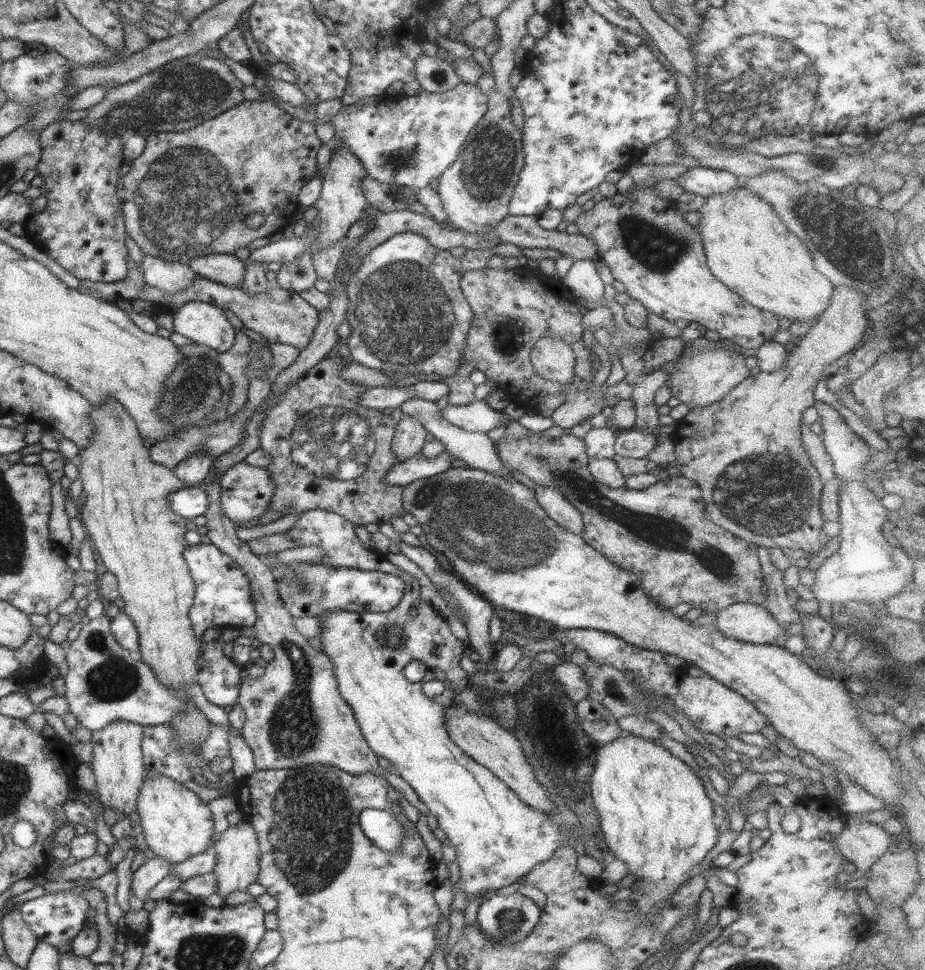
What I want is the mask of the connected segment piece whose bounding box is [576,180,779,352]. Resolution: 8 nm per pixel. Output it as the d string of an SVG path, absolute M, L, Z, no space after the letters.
M653 180L636 182L635 191L616 193L608 200L596 202L593 209L584 211L577 218L579 232L596 245L597 254L603 254L604 262L614 279L626 287L626 294L653 314L670 322L702 324L707 330L717 332L721 342L749 352L772 340L779 328L777 316L748 304L710 273L701 234L684 220L686 212L676 210L673 200L664 201L658 197L654 191L655 184Z

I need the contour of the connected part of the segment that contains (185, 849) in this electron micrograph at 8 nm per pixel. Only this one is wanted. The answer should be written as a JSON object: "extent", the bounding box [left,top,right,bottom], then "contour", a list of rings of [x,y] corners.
{"extent":[136,769,214,865],"contour":[[[152,769],[145,775],[136,808],[142,820],[149,853],[174,865],[211,850],[214,818],[207,803],[188,790],[184,784],[172,781]]]}

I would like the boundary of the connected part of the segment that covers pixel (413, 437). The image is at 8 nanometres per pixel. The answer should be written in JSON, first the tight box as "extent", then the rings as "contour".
{"extent":[392,416,427,462],"contour":[[[404,416],[397,422],[395,435],[392,439],[392,450],[395,459],[402,462],[416,456],[423,449],[426,442],[427,430],[422,423],[412,418]]]}

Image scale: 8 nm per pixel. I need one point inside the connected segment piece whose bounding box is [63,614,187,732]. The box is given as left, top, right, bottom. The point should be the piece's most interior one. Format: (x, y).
(105, 682)

